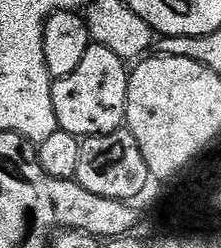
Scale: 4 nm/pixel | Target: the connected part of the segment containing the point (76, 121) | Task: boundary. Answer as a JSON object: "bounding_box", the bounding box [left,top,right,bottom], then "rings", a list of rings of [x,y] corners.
{"bounding_box":[52,44,128,140],"rings":[[[89,44],[78,68],[70,76],[55,79],[52,84],[52,117],[59,129],[79,140],[109,134],[121,129],[128,116],[128,76],[125,59],[114,56],[110,48]]]}

